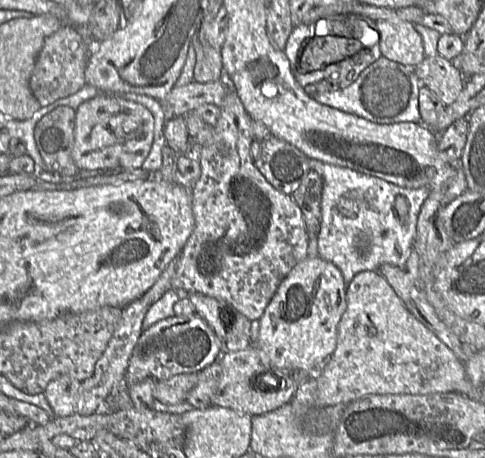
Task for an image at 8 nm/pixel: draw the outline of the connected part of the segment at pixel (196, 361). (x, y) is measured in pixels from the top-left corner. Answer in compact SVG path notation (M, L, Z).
M199 315L160 320L143 330L139 337L126 370L125 385L129 387L146 378L161 381L178 374L198 373L219 359L223 352L224 343Z

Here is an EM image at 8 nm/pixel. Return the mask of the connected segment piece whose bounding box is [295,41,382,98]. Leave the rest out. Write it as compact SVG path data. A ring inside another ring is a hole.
M379 41L369 46L363 46L363 48L356 54L345 58L339 62L332 63L326 67L306 74L298 72L298 63L296 66L295 77L297 82L301 85L304 91L311 97L314 98L314 95L332 92L340 89L345 89L351 85L360 73L368 67L370 64L375 62L382 56Z

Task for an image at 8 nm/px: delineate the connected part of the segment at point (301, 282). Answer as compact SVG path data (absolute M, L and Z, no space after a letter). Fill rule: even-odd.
M320 256L299 262L279 285L260 318L256 345L271 364L273 373L263 375L266 390L277 390L286 381L286 374L315 372L328 360L336 348L337 329L347 307L346 284L340 269Z

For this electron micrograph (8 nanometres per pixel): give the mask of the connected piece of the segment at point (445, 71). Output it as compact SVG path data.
M439 54L425 57L417 65L416 73L421 84L428 87L445 106L457 99L466 82L461 69Z

